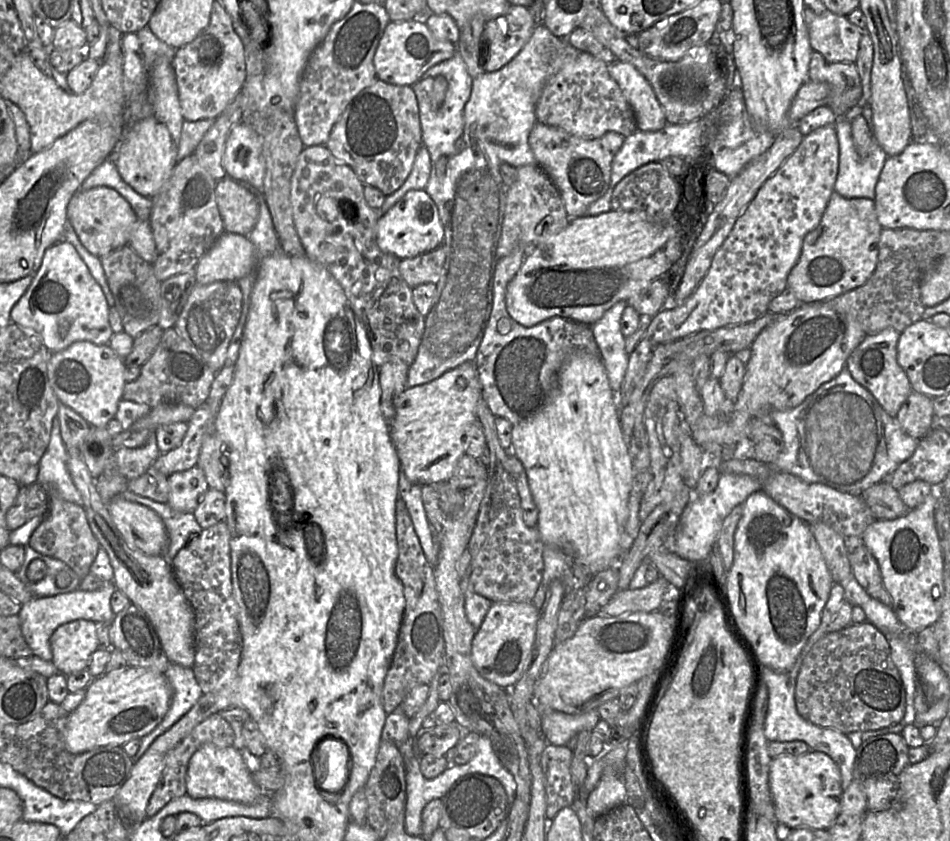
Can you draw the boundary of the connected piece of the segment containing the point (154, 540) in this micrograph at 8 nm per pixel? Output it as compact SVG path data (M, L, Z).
M121 494L107 503L109 514L128 546L150 556L165 556L168 547L168 533L163 519L153 510L141 504L126 500Z

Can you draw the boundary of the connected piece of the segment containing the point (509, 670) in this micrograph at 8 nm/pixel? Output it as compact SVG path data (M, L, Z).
M493 602L472 640L471 660L479 674L503 689L511 689L522 676L533 649L539 610L532 602Z

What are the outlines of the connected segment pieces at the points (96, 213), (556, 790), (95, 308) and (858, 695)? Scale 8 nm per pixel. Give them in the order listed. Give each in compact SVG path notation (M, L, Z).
M107 186L79 189L67 206L67 222L72 225L82 245L99 258L128 245L132 228L138 220L127 200L115 189Z
M548 743L540 755L540 766L545 779L547 819L553 819L564 807L570 807L575 799L570 766L573 751L566 745Z
M60 240L45 251L32 283L11 311L11 320L39 333L49 351L57 353L77 341L107 345L114 334L109 309L101 286L75 247Z
M865 621L818 640L798 673L795 704L799 715L812 724L845 734L899 723L905 714L906 695L885 634Z

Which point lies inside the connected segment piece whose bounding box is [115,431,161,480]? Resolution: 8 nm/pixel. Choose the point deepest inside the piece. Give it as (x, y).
(132, 463)

